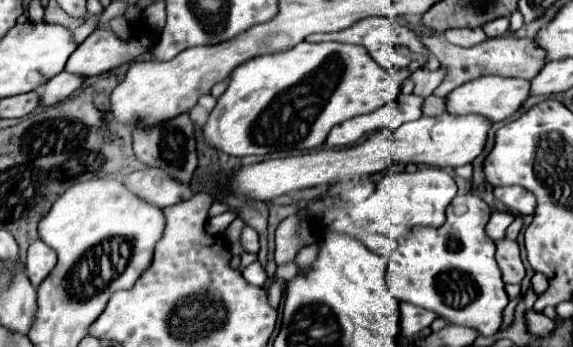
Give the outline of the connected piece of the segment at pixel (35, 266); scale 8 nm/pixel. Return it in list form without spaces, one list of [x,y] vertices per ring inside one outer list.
[[[40,238],[32,242],[26,260],[26,274],[32,286],[40,286],[40,282],[52,272],[54,266],[56,266],[56,252],[50,246],[46,246]]]

